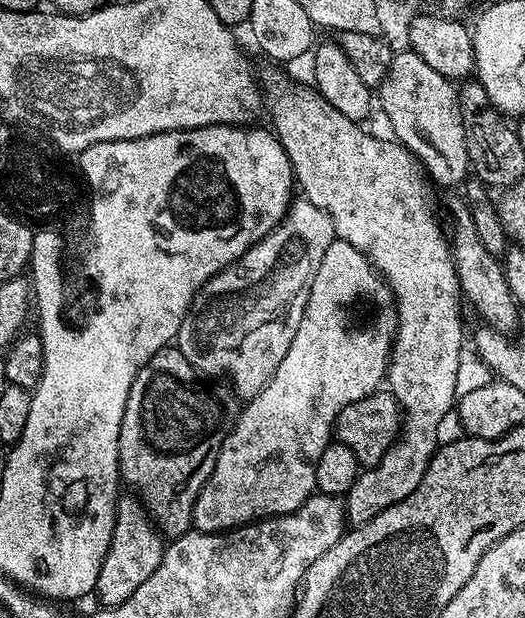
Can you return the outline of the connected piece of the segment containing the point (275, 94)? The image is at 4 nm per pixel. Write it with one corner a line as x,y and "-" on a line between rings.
280,76
273,82
269,88
266,88
266,96
272,101
267,101
266,108
272,111
272,124
270,123
271,131
274,133
281,146
284,148
284,153
288,156
288,160
292,164
292,174
295,183
302,191
303,199
314,202
314,206
318,206
322,210
326,210
326,214
330,214
330,218
334,222
334,230
336,231
339,239
350,242
350,246
354,246
357,250
367,256
370,263
376,267
376,271
384,277
384,281
392,287
392,296
396,299
396,341
392,344
392,354
388,361
388,374
386,377
387,387
390,389
393,396
395,396
397,404
400,406
402,423
401,432
398,435
396,442
388,448
386,454
379,463
361,471
357,476
354,486
351,487
348,495
345,497
345,515
347,521
354,526
365,524
372,517
376,517
384,509
401,501
402,498
408,497
414,492
421,484
422,478
425,476
425,471
428,464
435,455
435,451
439,445
438,434
440,426
445,420
446,416
454,408
456,394
456,383
458,382
458,358
460,351
466,346
464,340
464,324
460,321
460,304
462,308
462,293
460,291
460,283
456,277
456,267
452,261
452,250
448,243
448,237
442,224
432,217
432,208
428,205
428,188
424,185
426,181
425,173
422,171
422,165
403,144
397,142
395,139
387,138
388,140
379,140
376,136
371,136
368,132
363,132
361,125
355,120
346,118
346,114
338,114
338,110
334,110
334,106
330,106
324,99
321,98
320,93
316,91
315,87
307,86
303,88
302,85
292,85
286,77

